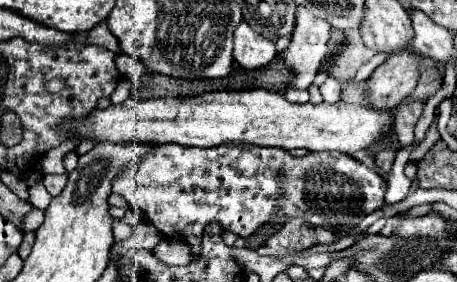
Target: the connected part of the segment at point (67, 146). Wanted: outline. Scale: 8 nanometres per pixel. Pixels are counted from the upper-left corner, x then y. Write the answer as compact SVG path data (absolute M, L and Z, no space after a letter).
M67 139L62 142L56 148L52 148L46 152L42 159L42 173L46 174L66 174L66 170L63 166L64 156L75 151L78 146L78 142L74 139Z

